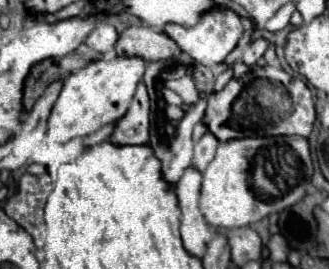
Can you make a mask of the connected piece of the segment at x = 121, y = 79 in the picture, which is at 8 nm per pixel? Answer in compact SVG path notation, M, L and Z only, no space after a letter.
M115 57L111 61L93 61L91 65L71 73L61 89L57 103L47 121L47 135L57 143L67 143L73 137L85 137L99 131L103 125L117 121L127 111L137 83L145 73L145 61L139 57Z

